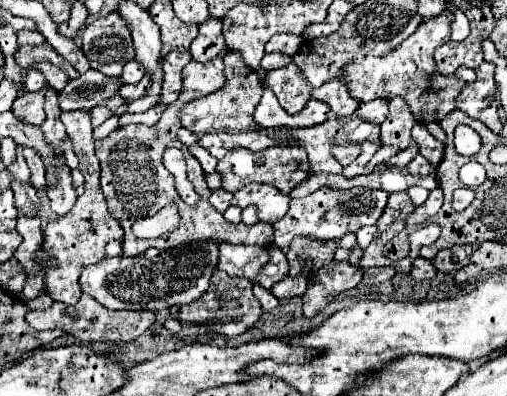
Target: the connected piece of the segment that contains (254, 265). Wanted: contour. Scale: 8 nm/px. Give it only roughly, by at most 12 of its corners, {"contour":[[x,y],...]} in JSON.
{"contour":[[219,245],[217,269],[255,283],[267,247]]}

